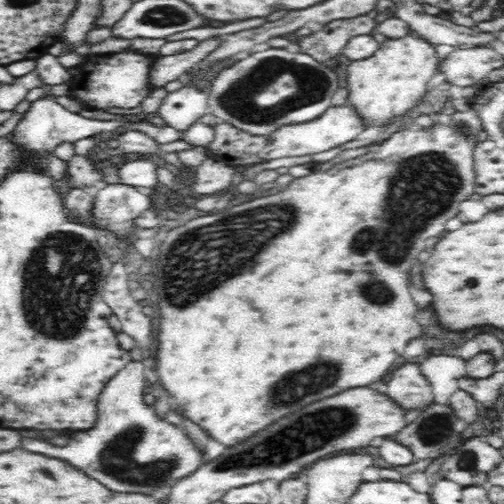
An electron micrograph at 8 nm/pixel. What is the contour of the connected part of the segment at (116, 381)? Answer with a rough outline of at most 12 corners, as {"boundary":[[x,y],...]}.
{"boundary":[[130,364],[68,446],[22,438],[114,492],[165,492],[204,463],[130,396]]}

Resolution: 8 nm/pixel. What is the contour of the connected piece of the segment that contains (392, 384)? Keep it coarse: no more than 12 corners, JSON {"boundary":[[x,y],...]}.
{"boundary":[[404,364],[384,395],[404,410],[434,402],[418,364]]}

